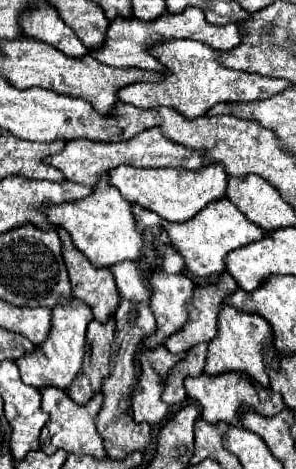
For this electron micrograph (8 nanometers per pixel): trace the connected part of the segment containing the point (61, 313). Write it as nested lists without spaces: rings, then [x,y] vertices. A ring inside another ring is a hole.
[[[81,300],[61,302],[51,312],[53,312],[53,318],[51,318],[53,326],[51,326],[49,338],[33,354],[23,356],[23,360],[17,366],[21,370],[21,380],[27,386],[33,386],[37,390],[53,386],[53,388],[67,392],[71,388],[73,380],[81,374],[83,358],[85,358],[85,330],[87,330],[87,324],[91,322],[93,314],[91,314],[91,308],[87,304],[83,304]]]

